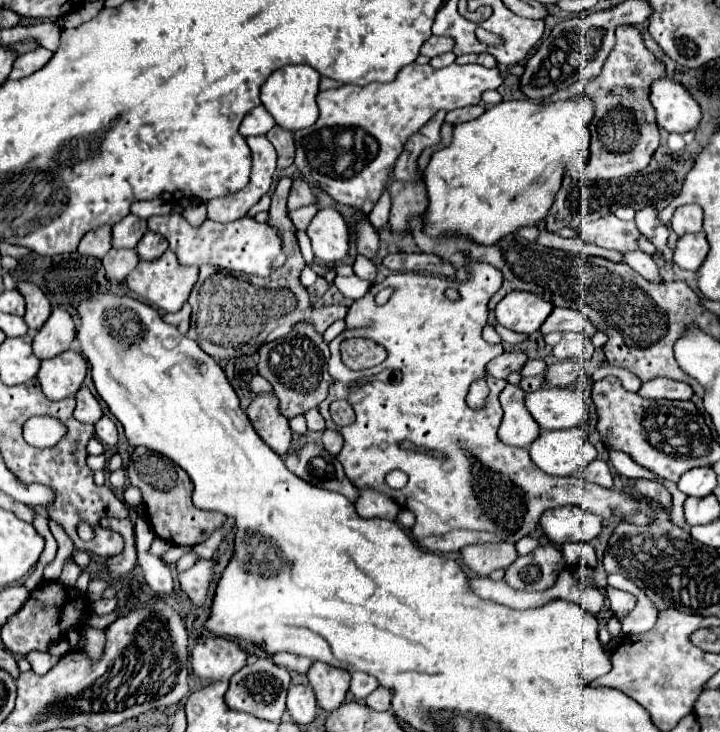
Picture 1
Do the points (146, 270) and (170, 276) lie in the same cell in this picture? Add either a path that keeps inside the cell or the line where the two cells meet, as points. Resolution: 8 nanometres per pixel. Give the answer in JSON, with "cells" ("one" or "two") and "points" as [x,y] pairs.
{"cells":"one","points":[[151,268]]}

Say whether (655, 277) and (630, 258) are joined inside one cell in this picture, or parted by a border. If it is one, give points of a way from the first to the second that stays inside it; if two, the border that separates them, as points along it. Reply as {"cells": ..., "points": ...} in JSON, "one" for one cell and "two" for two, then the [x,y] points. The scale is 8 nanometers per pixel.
{"cells":"one","points":[[642,270]]}

